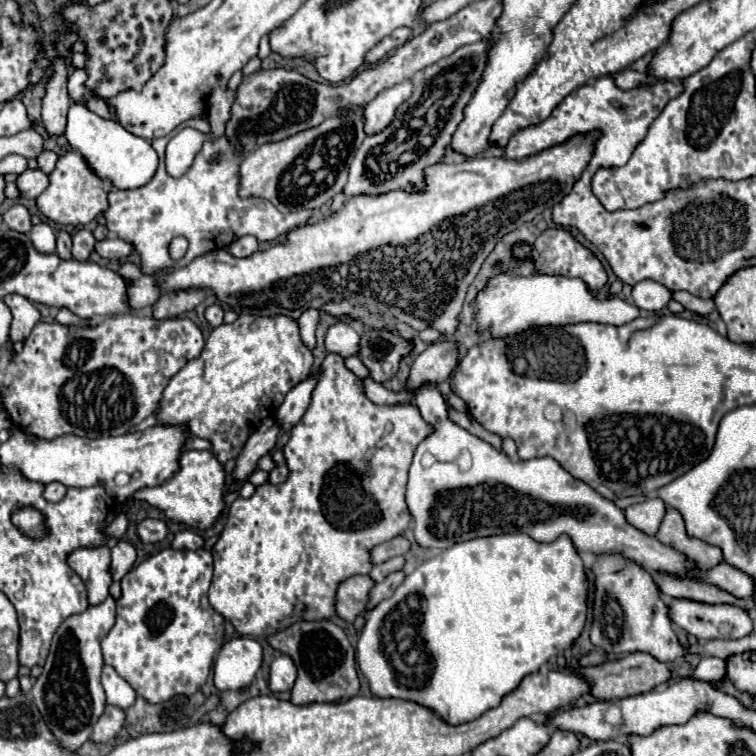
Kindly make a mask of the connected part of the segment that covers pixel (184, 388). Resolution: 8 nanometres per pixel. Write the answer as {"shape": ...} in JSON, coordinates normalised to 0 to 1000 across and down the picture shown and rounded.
{"shape":[[[320,414],[310,427],[288,430],[278,440],[267,470],[262,475],[249,478],[225,501],[217,517],[214,536],[209,541],[209,552],[212,560],[249,562],[254,575],[278,581],[283,602],[288,604],[291,612],[299,612],[317,602],[323,583],[339,570],[339,562],[344,562],[349,552],[357,552],[362,546],[362,538],[368,538],[376,530],[378,520],[399,501],[405,501],[410,491],[413,491],[413,464],[399,454],[397,435],[389,422],[378,417],[354,419]]]}

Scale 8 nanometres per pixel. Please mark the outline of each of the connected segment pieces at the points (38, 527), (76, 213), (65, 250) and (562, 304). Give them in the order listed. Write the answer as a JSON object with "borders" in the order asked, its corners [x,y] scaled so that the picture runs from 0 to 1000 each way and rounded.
{"borders":[[[[42,668],[21,671],[16,676],[16,692],[40,713],[53,713],[53,710],[63,708],[58,679]]],[[[90,200],[82,205],[74,216],[74,224],[63,234],[63,250],[48,263],[53,282],[63,290],[79,298],[114,298],[143,276],[143,255],[138,253],[138,239],[119,224],[116,213],[103,200]]],[[[87,306],[74,308],[74,335],[82,343],[93,343],[93,327],[95,327],[95,313]]],[[[704,361],[701,366],[690,366],[690,364],[685,364],[685,366],[659,364],[659,366],[653,366],[653,369],[648,369],[648,372],[646,372],[643,382],[632,390],[630,401],[632,401],[632,419],[630,419],[630,425],[632,425],[632,438],[648,438],[648,443],[651,443],[651,446],[669,446],[672,440],[688,440],[690,435],[698,435],[698,433],[717,433],[717,430],[751,430],[751,427],[770,427],[770,425],[807,427],[807,430],[825,430],[825,427],[831,427],[831,425],[836,425],[836,422],[841,422],[841,419],[847,417],[847,409],[841,409],[841,403],[833,403],[833,401],[823,398],[820,393],[812,393],[812,390],[810,390],[810,393],[802,393],[799,398],[796,398],[796,396],[788,396],[788,393],[780,388],[778,377],[772,377],[772,372],[766,368],[735,366],[735,364],[709,364],[709,361]]]]}

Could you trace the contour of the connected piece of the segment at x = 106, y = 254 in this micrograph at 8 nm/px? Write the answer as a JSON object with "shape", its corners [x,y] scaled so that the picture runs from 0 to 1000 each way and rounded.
{"shape":[[[140,313],[140,316],[130,319],[124,329],[138,343],[161,343],[161,340],[167,340],[167,337],[175,335],[175,324],[169,324],[161,316],[153,316],[153,313],[151,316],[143,316]]]}

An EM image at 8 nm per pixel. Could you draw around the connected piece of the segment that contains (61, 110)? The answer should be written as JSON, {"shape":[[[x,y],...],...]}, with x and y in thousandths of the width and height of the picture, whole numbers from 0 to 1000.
{"shape":[[[77,73],[69,81],[69,102],[61,110],[61,123],[56,131],[56,160],[66,179],[85,176],[85,149],[90,149],[93,128],[90,128],[90,81]]]}

